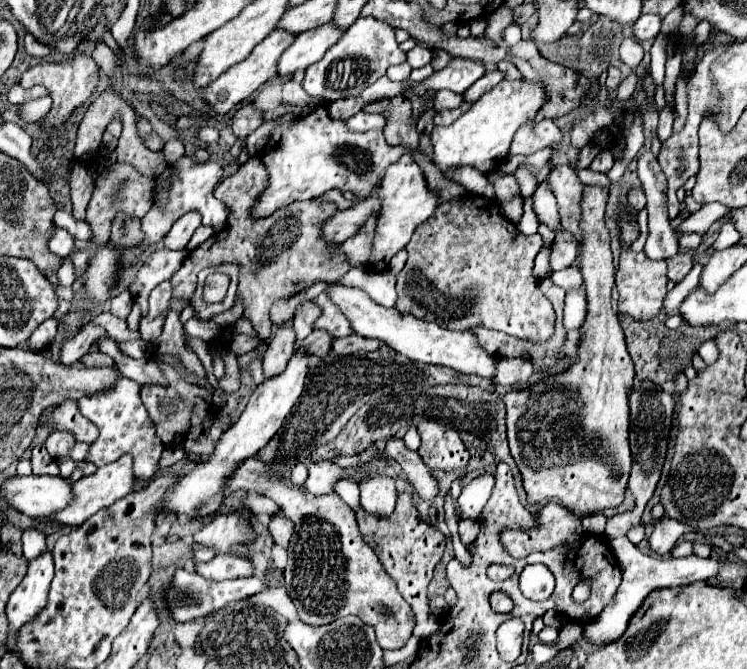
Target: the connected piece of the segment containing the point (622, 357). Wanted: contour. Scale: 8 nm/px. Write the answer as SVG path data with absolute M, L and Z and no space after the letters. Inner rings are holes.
M584 185L582 193L582 241L578 247L578 263L584 277L586 289L586 319L580 327L580 349L576 361L562 373L548 375L532 387L514 389L504 395L504 405L508 409L508 443L512 459L516 461L526 497L530 503L556 501L568 507L576 515L590 515L592 511L604 511L608 507L618 507L624 499L628 475L630 475L630 447L628 447L628 391L634 389L634 363L626 351L624 333L620 329L618 313L612 307L610 291L614 287L614 263L610 251L610 235L604 223L604 211L608 203L608 187ZM526 445L546 445L544 451L530 451Z

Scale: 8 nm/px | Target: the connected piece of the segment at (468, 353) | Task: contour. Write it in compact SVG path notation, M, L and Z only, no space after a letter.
M330 285L326 289L330 293L330 299L342 309L346 319L350 321L352 329L370 339L378 339L386 345L390 345L400 355L406 355L412 361L420 363L432 363L450 367L458 373L474 373L480 377L494 379L494 357L488 355L476 341L470 331L446 331L438 327L436 323L428 323L424 319L416 319L412 315L402 315L400 311L386 309L378 303L374 303L364 291L354 287L342 287L342 285Z

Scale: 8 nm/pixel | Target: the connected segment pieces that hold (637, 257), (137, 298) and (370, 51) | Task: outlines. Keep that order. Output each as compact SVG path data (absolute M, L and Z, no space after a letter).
M622 217L620 221L620 229L622 229L622 239L626 243L622 255L620 255L620 269L616 273L616 287L620 293L618 299L618 313L628 313L634 319L646 321L652 319L654 315L658 315L662 301L666 297L666 261L652 261L648 259L644 253L630 253L630 243L634 243L638 239L638 225L634 221L630 221L630 217Z
M158 249L158 251L152 251L144 259L144 263L140 265L140 269L136 273L136 279L126 289L130 293L130 297L134 299L134 303L140 305L142 317L148 311L148 295L150 295L150 291L158 283L162 283L164 279L169 280L181 267L185 258L186 254L183 251Z
M362 17L356 19L356 23L344 31L342 39L338 39L338 43L334 43L318 63L306 69L302 87L312 99L316 97L324 97L328 101L348 99L352 95L360 95L366 87L370 87L370 83L386 75L386 69L390 65L400 65L404 61L406 53L398 49L394 29L386 23L380 23L374 17Z

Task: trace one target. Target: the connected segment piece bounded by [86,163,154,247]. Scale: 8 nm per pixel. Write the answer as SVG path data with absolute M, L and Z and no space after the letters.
M114 163L110 167L106 167L100 177L96 179L96 189L94 189L94 195L88 203L88 209L86 209L86 221L92 229L92 239L90 239L90 245L106 245L108 239L110 239L110 227L112 227L112 221L114 217L122 211L130 217L138 217L142 219L150 207L152 207L152 201L150 201L150 193L152 193L152 177L144 177L140 175L132 165L128 163Z

